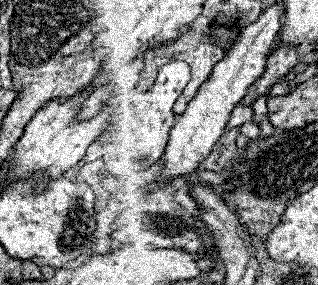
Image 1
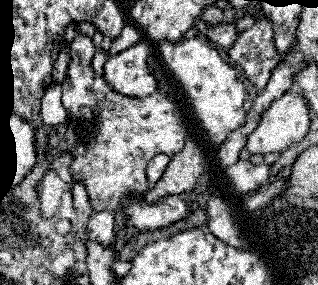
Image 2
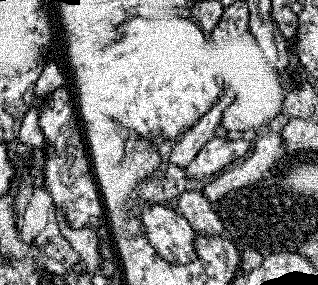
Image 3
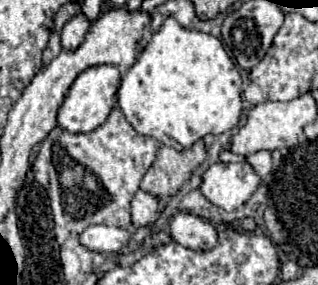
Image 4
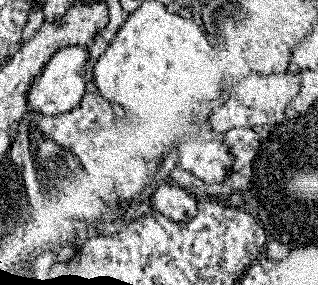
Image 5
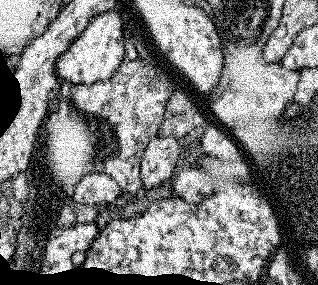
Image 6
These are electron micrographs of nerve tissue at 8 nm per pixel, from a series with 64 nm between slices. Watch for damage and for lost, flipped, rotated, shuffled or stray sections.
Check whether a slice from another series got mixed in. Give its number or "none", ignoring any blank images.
1

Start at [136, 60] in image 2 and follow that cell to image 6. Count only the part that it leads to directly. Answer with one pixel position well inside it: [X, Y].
[94, 56]

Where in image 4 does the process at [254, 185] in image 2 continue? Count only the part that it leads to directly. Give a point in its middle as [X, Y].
[228, 186]

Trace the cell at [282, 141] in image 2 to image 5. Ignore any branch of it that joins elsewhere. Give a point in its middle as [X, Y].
[261, 100]

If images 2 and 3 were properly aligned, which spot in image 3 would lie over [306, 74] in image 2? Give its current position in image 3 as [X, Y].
[275, 55]

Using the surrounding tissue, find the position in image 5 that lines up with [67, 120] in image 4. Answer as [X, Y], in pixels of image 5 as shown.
[45, 99]

